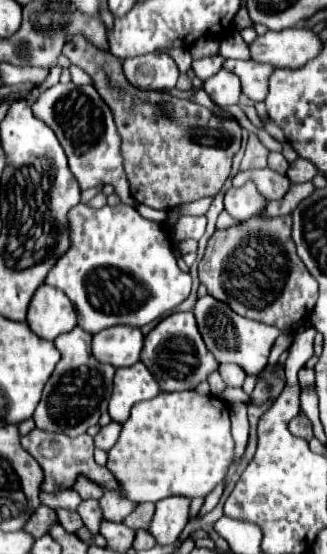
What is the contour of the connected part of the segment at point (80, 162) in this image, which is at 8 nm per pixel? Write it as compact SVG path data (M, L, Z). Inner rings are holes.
M72 82L56 84L36 98L32 110L44 124L54 130L68 156L68 166L82 190L98 184L112 184L121 202L135 207L138 205L128 190L128 180L120 156L120 136L116 132L112 112L102 102L94 86L76 86Z

